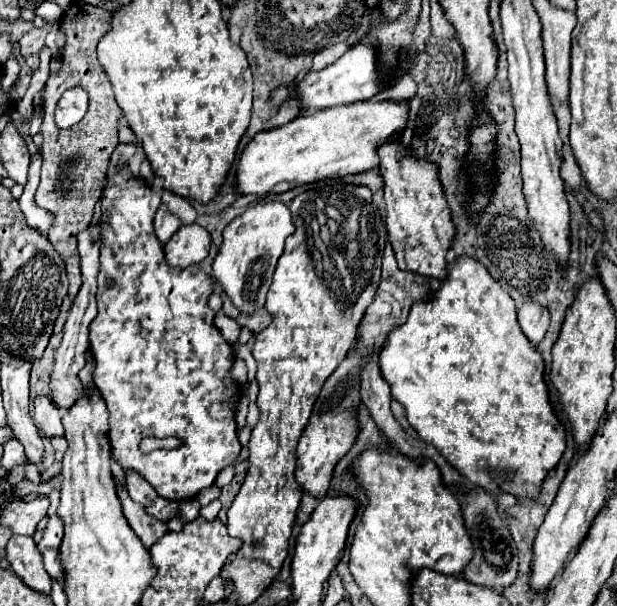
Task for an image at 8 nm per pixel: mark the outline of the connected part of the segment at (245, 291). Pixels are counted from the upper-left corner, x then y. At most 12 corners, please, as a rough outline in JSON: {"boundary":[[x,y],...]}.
{"boundary":[[275,196],[224,229],[212,277],[264,307],[292,213]]}

